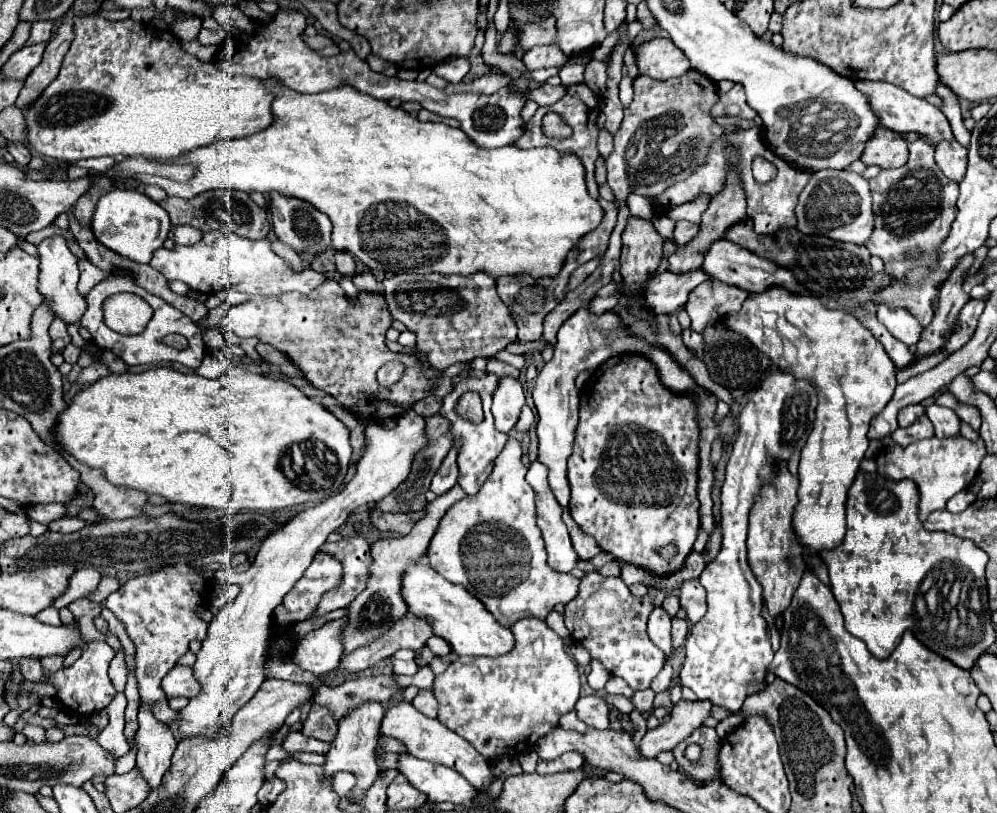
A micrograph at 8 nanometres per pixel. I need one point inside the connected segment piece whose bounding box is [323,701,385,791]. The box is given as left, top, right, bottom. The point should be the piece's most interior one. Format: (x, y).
(353, 750)

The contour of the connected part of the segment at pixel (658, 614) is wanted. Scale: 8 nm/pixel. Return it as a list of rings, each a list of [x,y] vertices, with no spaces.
[[[655,605],[649,615],[649,627],[647,633],[651,641],[665,651],[665,655],[671,655],[671,617],[665,613],[663,607]]]

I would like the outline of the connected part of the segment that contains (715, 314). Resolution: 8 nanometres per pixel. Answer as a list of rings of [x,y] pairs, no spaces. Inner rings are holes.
[[[705,281],[689,293],[685,311],[691,317],[691,329],[703,333],[709,321],[717,321],[727,313],[741,309],[747,291],[721,281]]]

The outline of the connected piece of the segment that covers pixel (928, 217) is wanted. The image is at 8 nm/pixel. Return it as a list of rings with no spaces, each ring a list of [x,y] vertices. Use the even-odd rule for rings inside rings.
[[[919,139],[915,143],[909,143],[909,161],[899,169],[885,169],[877,177],[869,179],[871,195],[873,195],[873,211],[877,215],[875,219],[875,231],[871,239],[865,243],[867,249],[873,255],[883,257],[883,235],[889,235],[887,243],[887,259],[891,259],[891,271],[893,273],[905,273],[905,261],[897,259],[903,255],[903,251],[911,247],[921,247],[929,251],[929,259],[937,259],[937,249],[941,241],[949,235],[953,217],[957,217],[957,183],[949,181],[941,169],[935,165],[933,159],[933,145],[929,145],[925,139]]]

